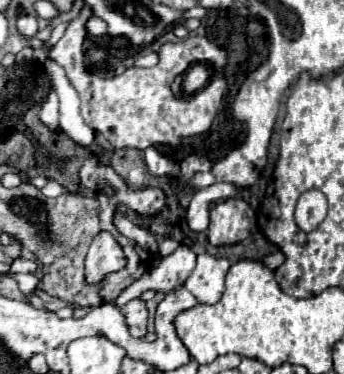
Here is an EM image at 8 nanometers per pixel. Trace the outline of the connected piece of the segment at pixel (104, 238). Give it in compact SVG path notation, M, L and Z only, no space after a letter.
M99 233L85 257L85 281L87 285L97 285L105 275L123 269L127 263L119 243L111 237L111 233Z

